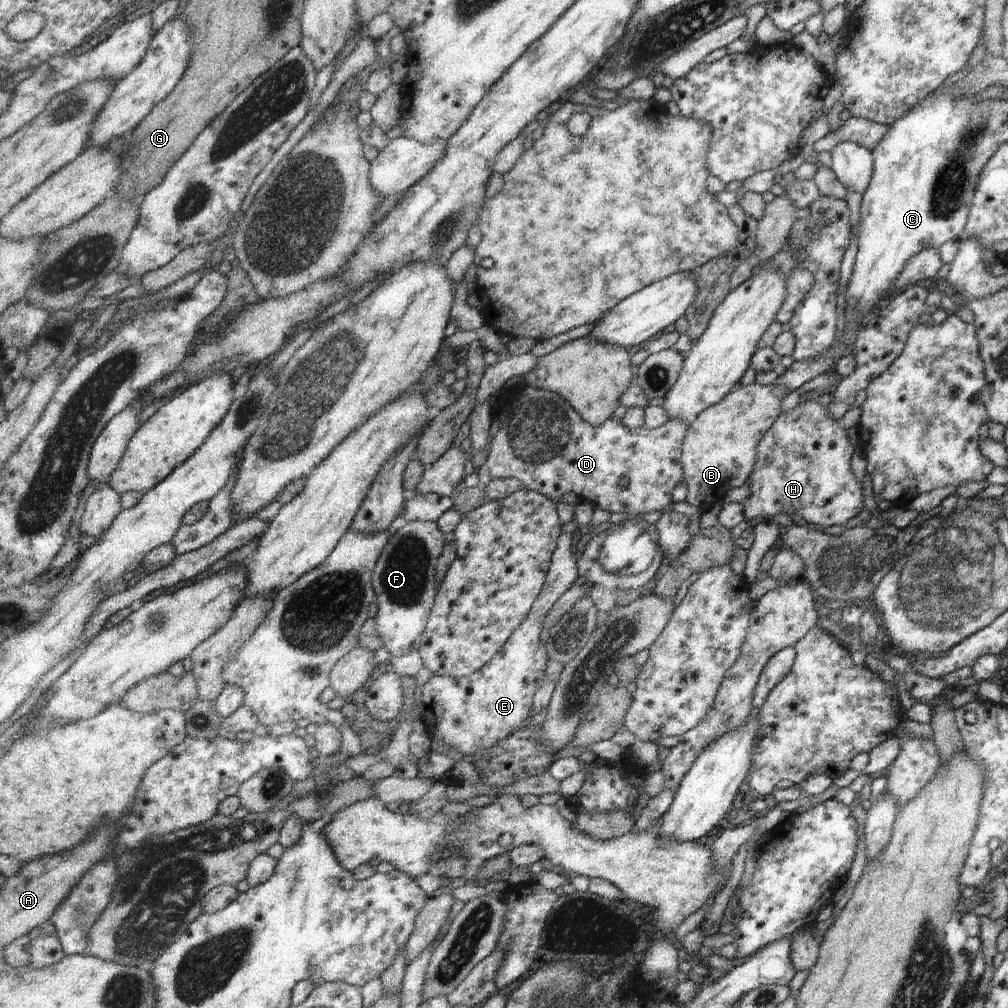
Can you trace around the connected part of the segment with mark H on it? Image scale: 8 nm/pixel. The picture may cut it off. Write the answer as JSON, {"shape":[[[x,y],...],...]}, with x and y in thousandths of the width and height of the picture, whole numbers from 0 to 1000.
{"shape":[[[796,396],[787,407],[774,410],[749,442],[747,464],[739,476],[743,491],[735,498],[738,516],[752,514],[755,517],[761,517],[766,516],[770,510],[781,512],[789,510],[797,514],[799,518],[811,520],[816,525],[826,521],[843,521],[857,510],[861,502],[854,491],[854,479],[843,465],[846,448],[847,443],[842,438],[833,419],[824,417],[822,409],[813,399]]]}

